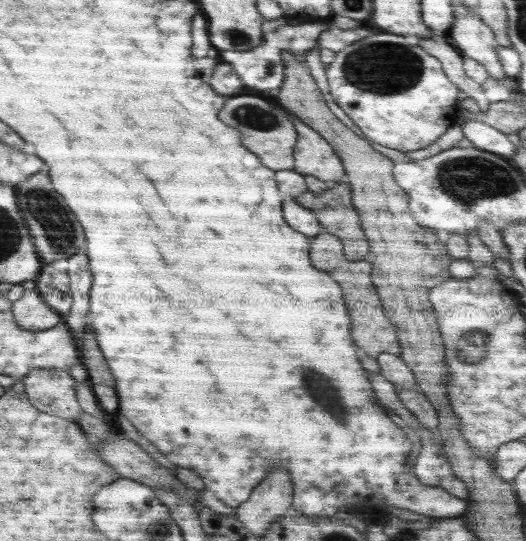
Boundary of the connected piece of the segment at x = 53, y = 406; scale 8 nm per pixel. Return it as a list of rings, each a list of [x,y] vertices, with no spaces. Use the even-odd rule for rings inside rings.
[[[40,368],[23,377],[29,401],[46,414],[78,421],[83,408],[75,380],[64,370]]]

